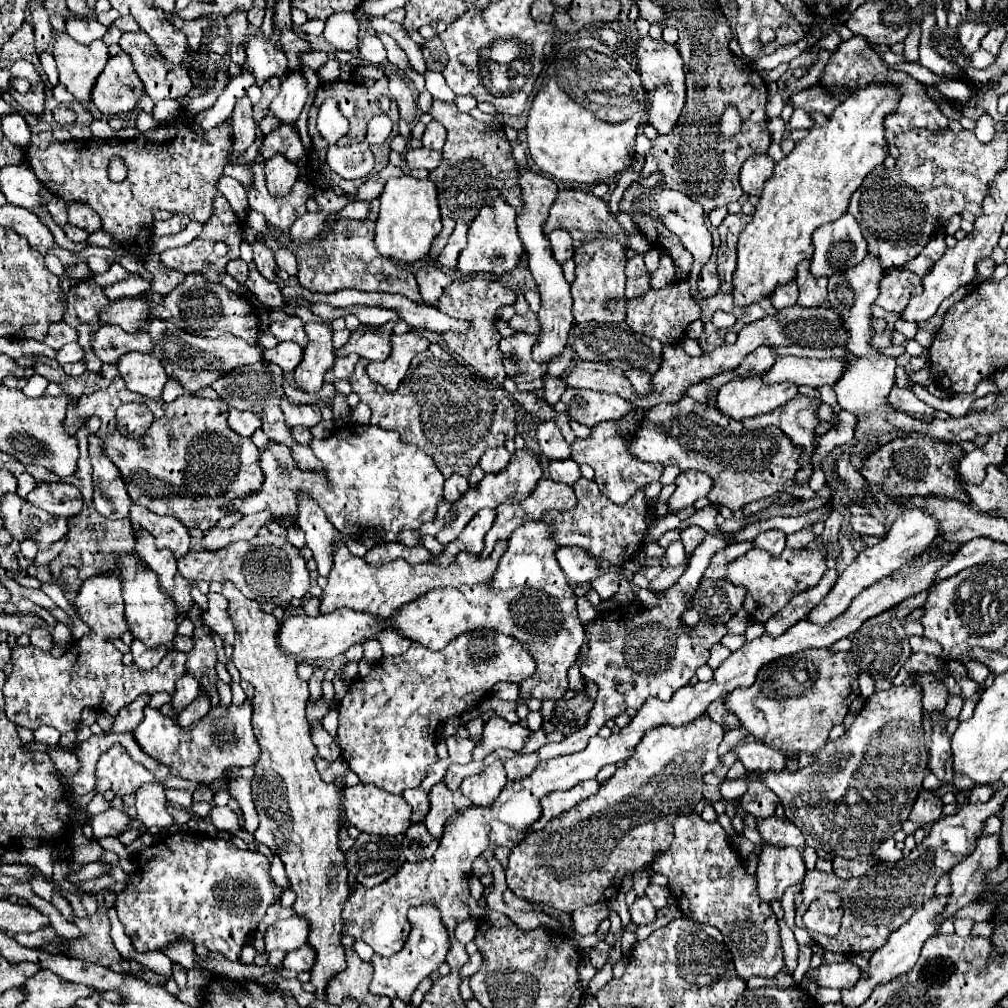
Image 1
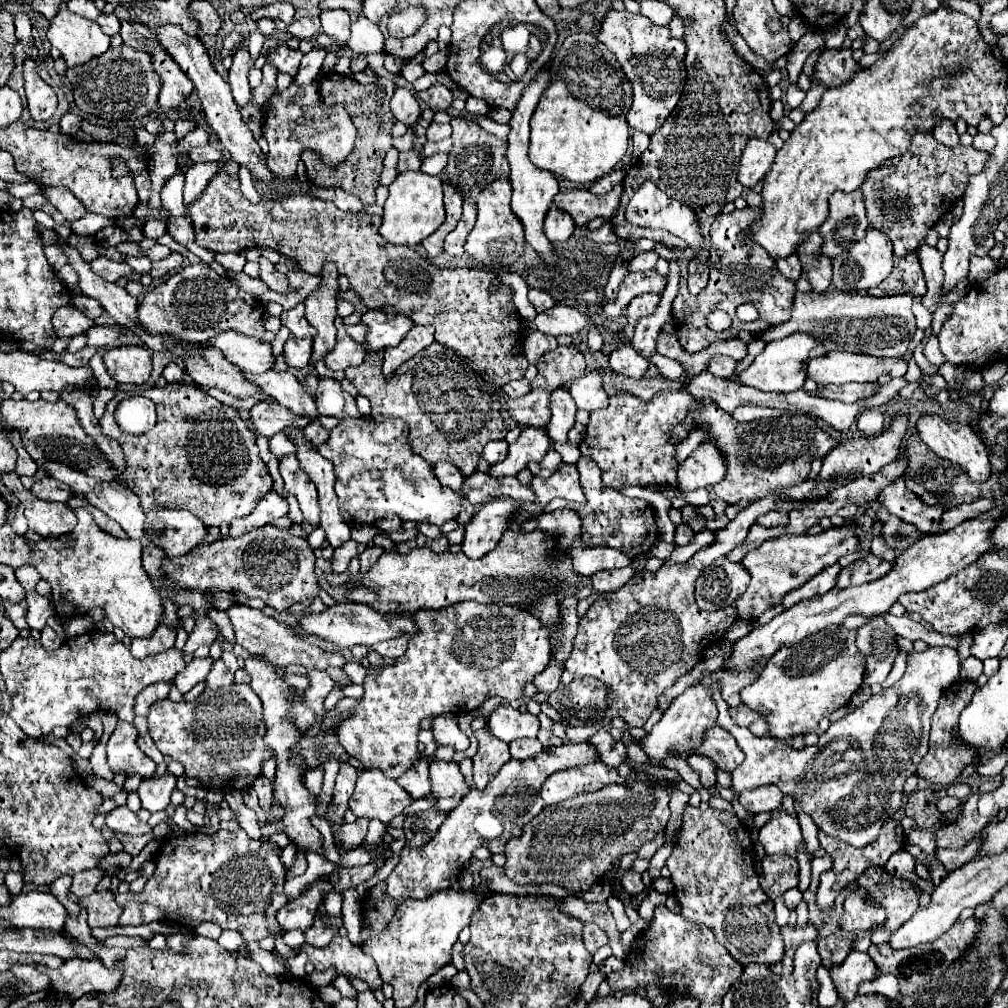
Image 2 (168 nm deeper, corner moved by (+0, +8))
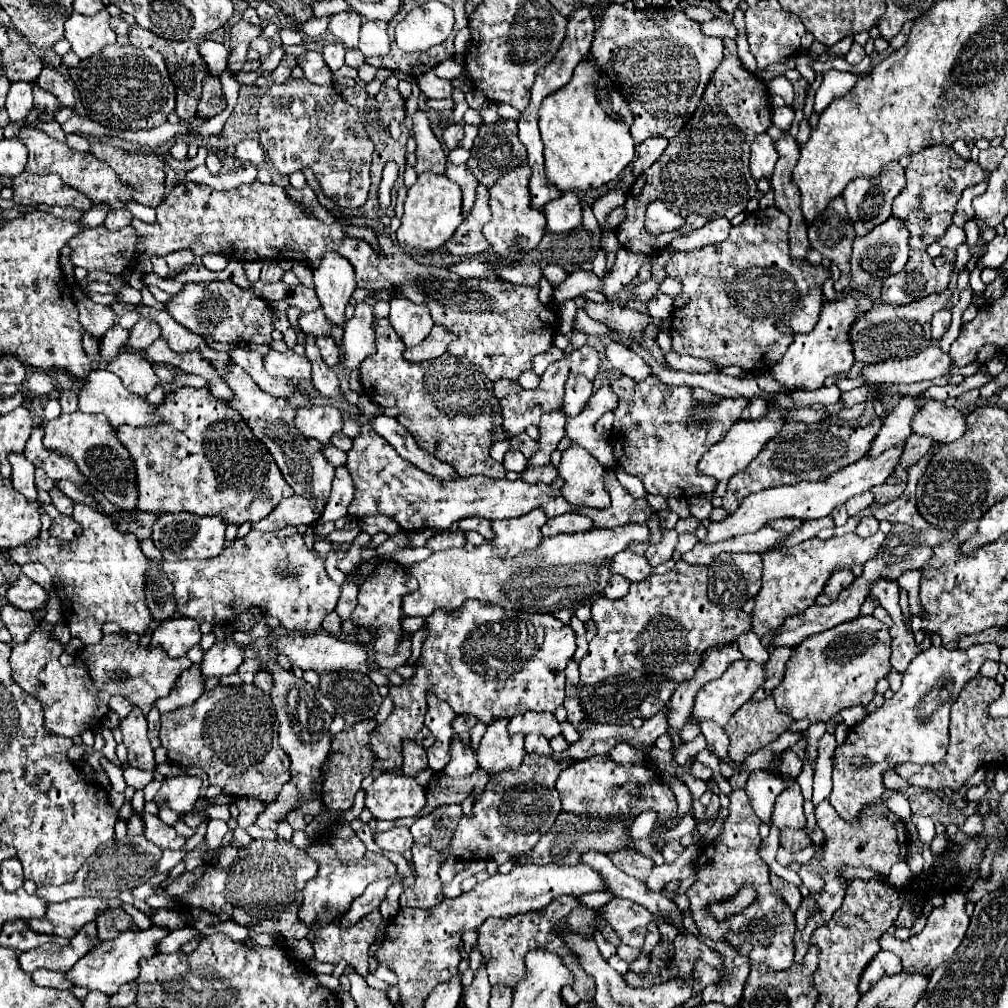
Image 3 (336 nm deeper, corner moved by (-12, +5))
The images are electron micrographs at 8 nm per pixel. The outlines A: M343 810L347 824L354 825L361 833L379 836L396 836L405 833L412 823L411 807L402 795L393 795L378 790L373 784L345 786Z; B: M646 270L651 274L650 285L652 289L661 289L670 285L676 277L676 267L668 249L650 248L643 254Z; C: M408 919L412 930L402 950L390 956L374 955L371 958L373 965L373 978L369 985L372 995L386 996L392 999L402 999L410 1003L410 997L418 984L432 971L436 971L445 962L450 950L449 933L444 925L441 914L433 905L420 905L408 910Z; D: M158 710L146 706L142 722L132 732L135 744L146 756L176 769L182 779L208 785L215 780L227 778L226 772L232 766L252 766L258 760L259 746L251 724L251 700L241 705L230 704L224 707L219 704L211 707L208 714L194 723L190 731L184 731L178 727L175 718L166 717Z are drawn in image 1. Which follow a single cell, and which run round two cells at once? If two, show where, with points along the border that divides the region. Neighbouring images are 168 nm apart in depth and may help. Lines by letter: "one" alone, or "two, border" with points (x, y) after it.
A: one
B: two, border (659, 248), (658, 264), (650, 273)
C: one
D: one

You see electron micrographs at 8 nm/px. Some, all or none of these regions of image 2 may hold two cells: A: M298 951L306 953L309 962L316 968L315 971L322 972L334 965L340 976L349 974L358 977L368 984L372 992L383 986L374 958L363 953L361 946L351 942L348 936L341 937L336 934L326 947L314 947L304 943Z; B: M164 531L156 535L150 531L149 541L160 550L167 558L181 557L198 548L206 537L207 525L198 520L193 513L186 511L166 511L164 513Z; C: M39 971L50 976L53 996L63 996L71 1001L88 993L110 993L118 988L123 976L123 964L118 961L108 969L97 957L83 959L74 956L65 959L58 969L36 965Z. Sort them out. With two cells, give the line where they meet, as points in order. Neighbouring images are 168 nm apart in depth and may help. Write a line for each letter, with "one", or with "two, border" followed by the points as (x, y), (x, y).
A: one
B: one
C: one

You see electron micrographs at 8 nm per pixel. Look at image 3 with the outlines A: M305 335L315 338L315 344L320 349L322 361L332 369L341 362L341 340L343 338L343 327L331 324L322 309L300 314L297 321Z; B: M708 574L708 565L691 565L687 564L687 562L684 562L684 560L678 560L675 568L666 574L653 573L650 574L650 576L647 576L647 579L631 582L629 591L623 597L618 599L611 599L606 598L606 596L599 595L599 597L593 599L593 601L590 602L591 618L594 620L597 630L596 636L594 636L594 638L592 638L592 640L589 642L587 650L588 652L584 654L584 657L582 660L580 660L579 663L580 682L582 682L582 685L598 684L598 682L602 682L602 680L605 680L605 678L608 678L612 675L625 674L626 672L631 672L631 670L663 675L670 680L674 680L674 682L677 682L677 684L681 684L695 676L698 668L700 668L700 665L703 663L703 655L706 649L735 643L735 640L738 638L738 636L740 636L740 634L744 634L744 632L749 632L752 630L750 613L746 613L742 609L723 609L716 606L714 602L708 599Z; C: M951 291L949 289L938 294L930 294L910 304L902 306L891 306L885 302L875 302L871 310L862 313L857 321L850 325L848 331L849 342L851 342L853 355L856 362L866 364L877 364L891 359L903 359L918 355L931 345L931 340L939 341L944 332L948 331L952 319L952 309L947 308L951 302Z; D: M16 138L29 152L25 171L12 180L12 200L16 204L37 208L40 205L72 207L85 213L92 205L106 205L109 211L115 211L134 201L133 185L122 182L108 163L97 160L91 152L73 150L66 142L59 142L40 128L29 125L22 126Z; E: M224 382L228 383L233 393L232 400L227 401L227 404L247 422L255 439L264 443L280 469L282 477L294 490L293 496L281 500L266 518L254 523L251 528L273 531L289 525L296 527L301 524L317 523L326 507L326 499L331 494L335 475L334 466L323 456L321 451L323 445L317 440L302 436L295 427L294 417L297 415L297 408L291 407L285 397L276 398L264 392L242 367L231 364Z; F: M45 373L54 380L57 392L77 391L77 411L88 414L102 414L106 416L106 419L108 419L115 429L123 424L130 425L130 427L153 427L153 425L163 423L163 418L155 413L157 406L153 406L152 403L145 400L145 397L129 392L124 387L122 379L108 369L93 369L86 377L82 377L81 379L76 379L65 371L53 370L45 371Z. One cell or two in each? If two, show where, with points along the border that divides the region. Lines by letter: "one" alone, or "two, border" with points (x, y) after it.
A: two, border (315, 339), (320, 336), (329, 335), (339, 346)
B: one
C: two, border (946, 308), (938, 310), (930, 318), (930, 337), (932, 339)
D: two, border (25, 171), (37, 174), (54, 172), (66, 183), (82, 193), (93, 204)
E: two, border (294, 495), (297, 494), (310, 498), (322, 497), (325, 500)
F: one

